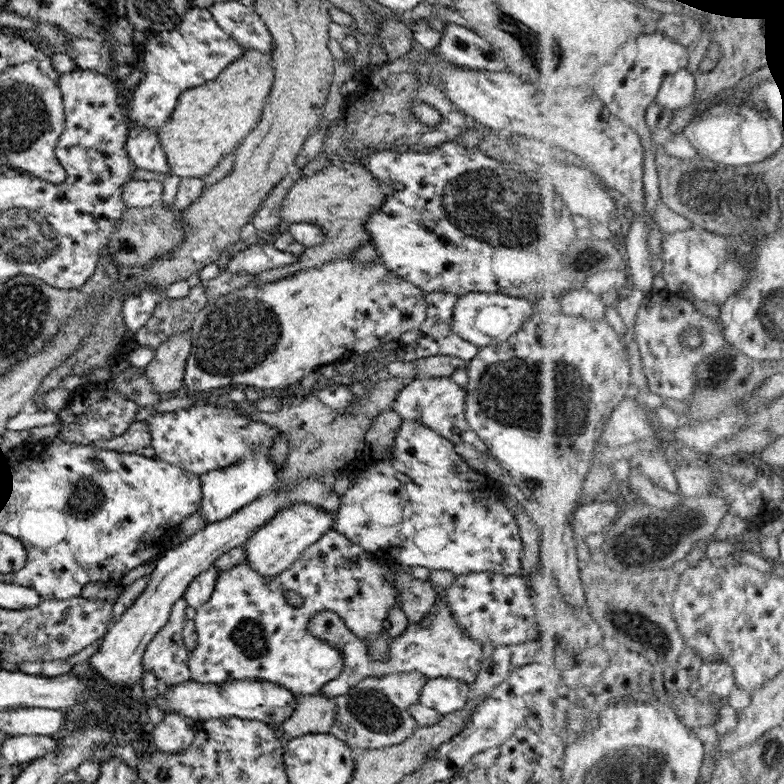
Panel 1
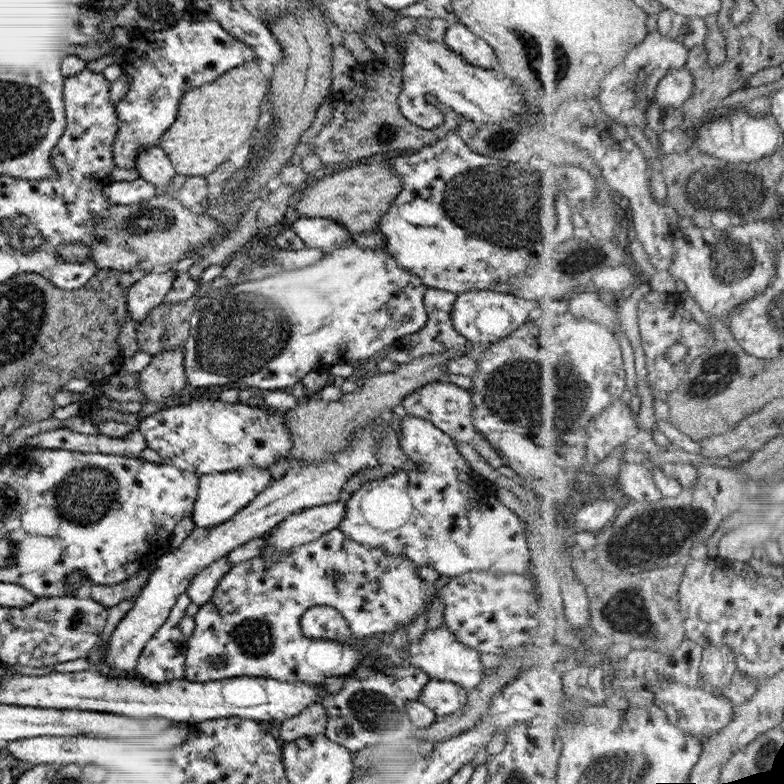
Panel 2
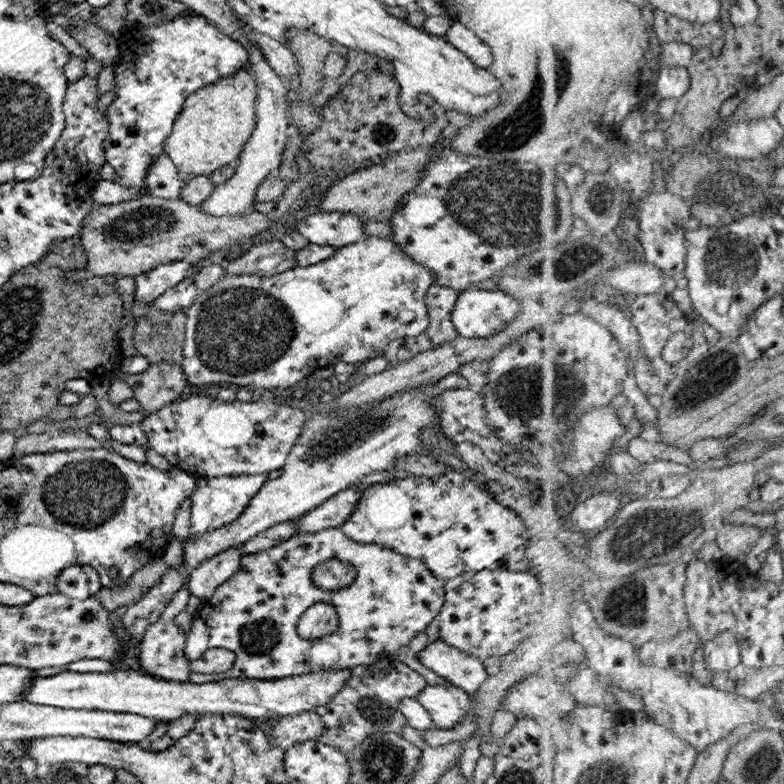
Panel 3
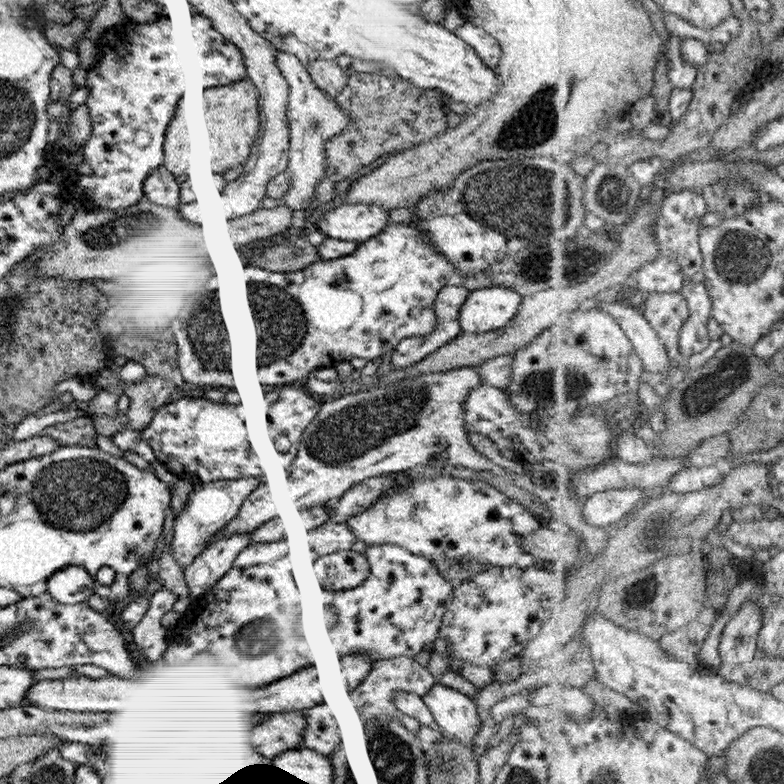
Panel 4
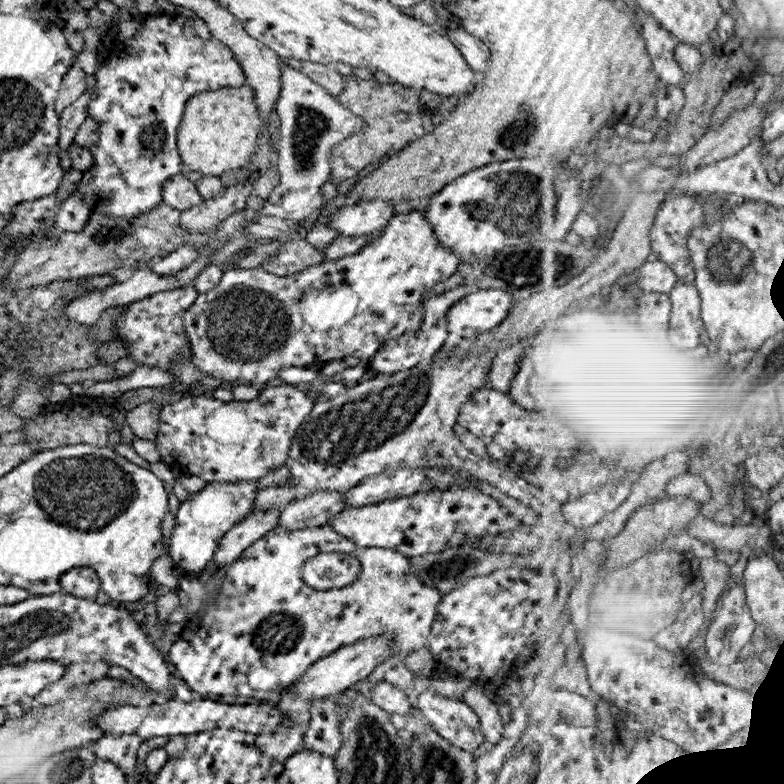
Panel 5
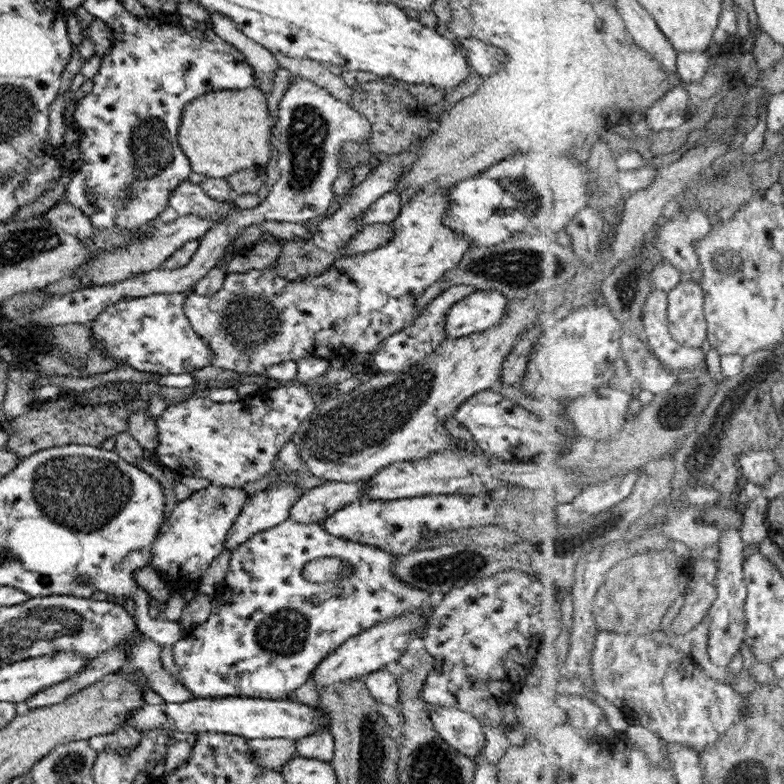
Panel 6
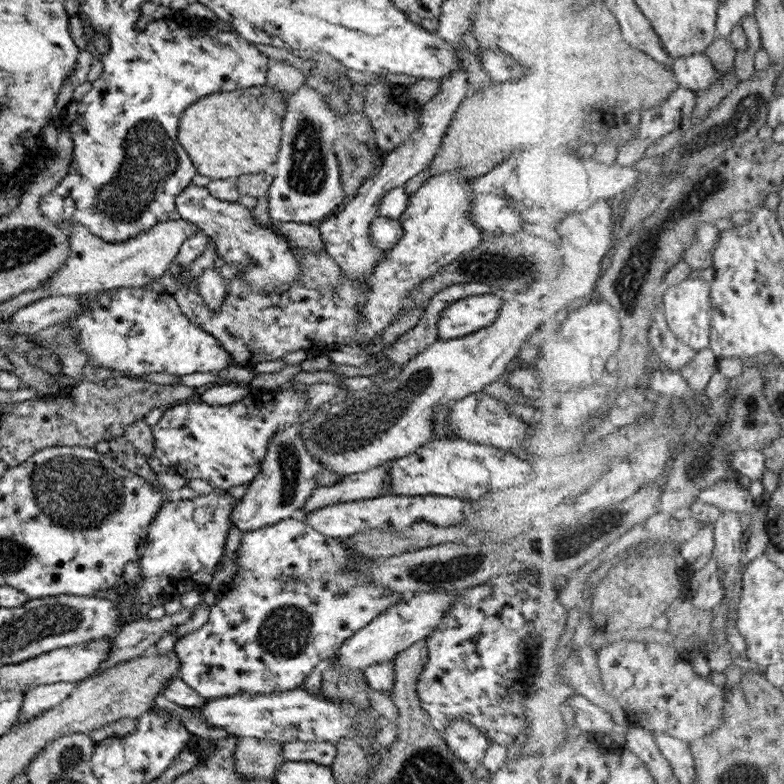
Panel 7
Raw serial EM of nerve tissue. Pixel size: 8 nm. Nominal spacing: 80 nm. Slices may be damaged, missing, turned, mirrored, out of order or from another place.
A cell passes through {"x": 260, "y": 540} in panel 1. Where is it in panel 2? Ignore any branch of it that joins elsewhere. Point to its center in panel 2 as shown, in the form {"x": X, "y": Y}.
{"x": 299, "y": 528}

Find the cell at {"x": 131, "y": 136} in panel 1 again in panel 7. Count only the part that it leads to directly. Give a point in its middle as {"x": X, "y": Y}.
{"x": 266, "y": 260}

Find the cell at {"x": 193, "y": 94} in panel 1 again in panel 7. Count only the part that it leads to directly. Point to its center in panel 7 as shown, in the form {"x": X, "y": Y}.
{"x": 233, "y": 133}

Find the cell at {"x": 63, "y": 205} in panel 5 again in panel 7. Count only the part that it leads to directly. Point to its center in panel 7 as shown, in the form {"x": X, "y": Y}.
{"x": 93, "y": 266}

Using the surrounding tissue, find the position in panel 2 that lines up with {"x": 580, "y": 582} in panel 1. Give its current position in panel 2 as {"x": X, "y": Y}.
{"x": 580, "y": 582}

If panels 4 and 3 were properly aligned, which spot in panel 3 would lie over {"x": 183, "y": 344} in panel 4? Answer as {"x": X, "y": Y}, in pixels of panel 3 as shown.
{"x": 193, "y": 342}

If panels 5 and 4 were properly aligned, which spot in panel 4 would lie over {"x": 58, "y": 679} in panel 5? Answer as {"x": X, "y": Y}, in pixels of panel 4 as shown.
{"x": 43, "y": 683}

